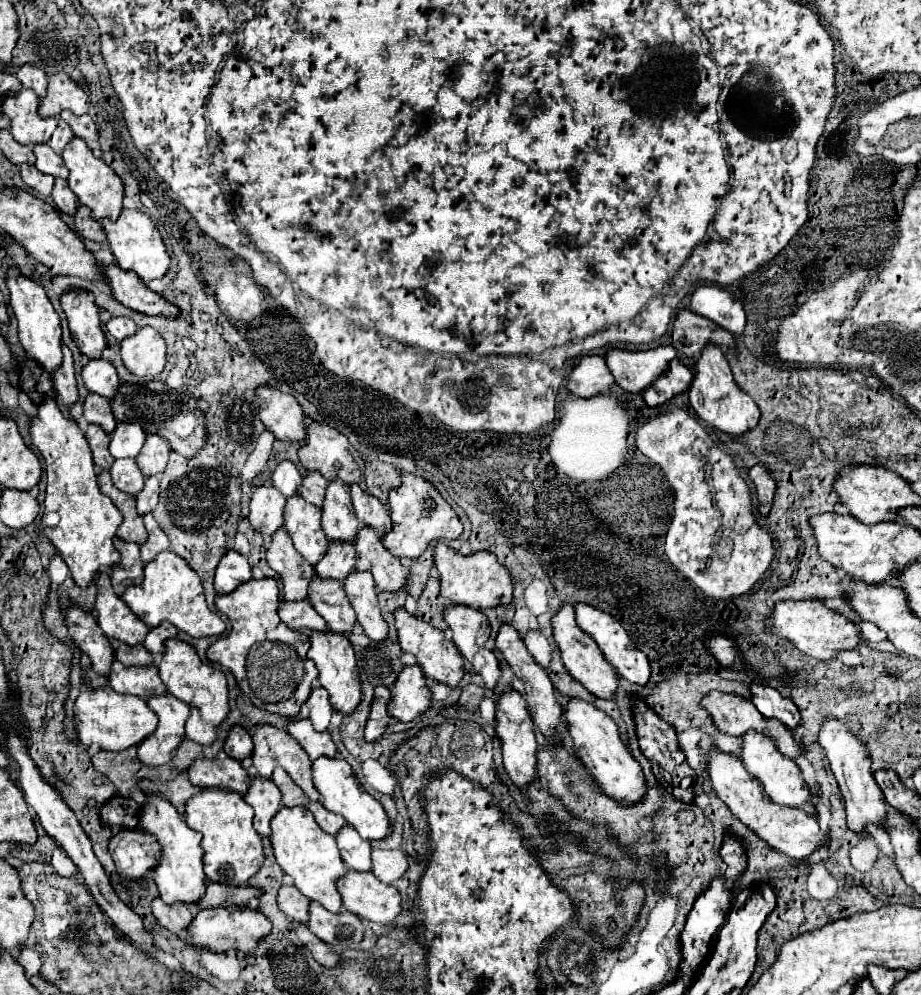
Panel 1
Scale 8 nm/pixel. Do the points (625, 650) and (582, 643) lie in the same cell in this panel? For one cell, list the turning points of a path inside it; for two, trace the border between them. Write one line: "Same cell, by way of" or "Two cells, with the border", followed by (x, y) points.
Two cells, with the border (574, 607), (574, 615), (576, 616), (578, 627), (595, 640), (605, 660), (615, 668), (620, 677)

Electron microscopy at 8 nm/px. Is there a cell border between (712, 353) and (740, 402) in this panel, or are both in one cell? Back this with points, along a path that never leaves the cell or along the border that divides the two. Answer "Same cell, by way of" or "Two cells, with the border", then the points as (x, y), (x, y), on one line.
Same cell, by way of (728, 386), (734, 395)

